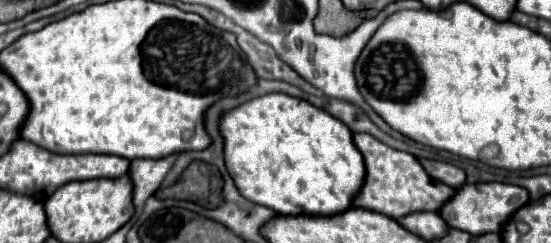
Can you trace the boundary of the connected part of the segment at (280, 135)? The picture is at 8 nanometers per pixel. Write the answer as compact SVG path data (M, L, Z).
M278 92L254 98L252 102L246 102L224 114L220 130L226 140L226 168L238 192L242 192L246 200L268 206L280 216L334 216L352 208L354 196L358 196L362 190L366 166L360 150L354 146L350 128L306 100Z

